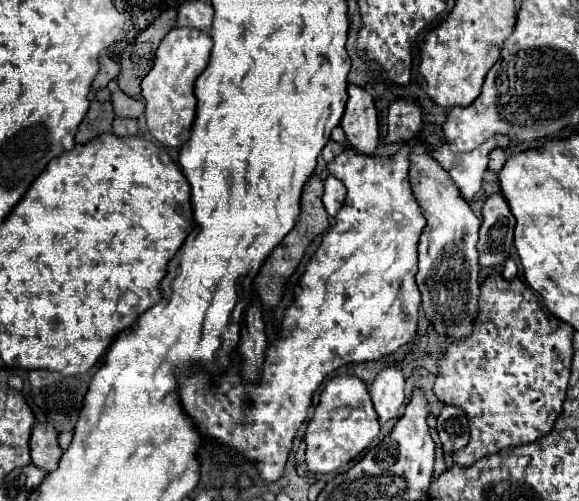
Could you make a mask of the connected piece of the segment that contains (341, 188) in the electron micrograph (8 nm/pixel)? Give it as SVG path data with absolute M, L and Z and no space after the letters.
M329 175L327 181L325 181L323 205L325 205L325 209L327 209L327 213L329 213L331 217L337 215L337 211L339 211L341 205L343 205L343 199L345 199L345 185Z

